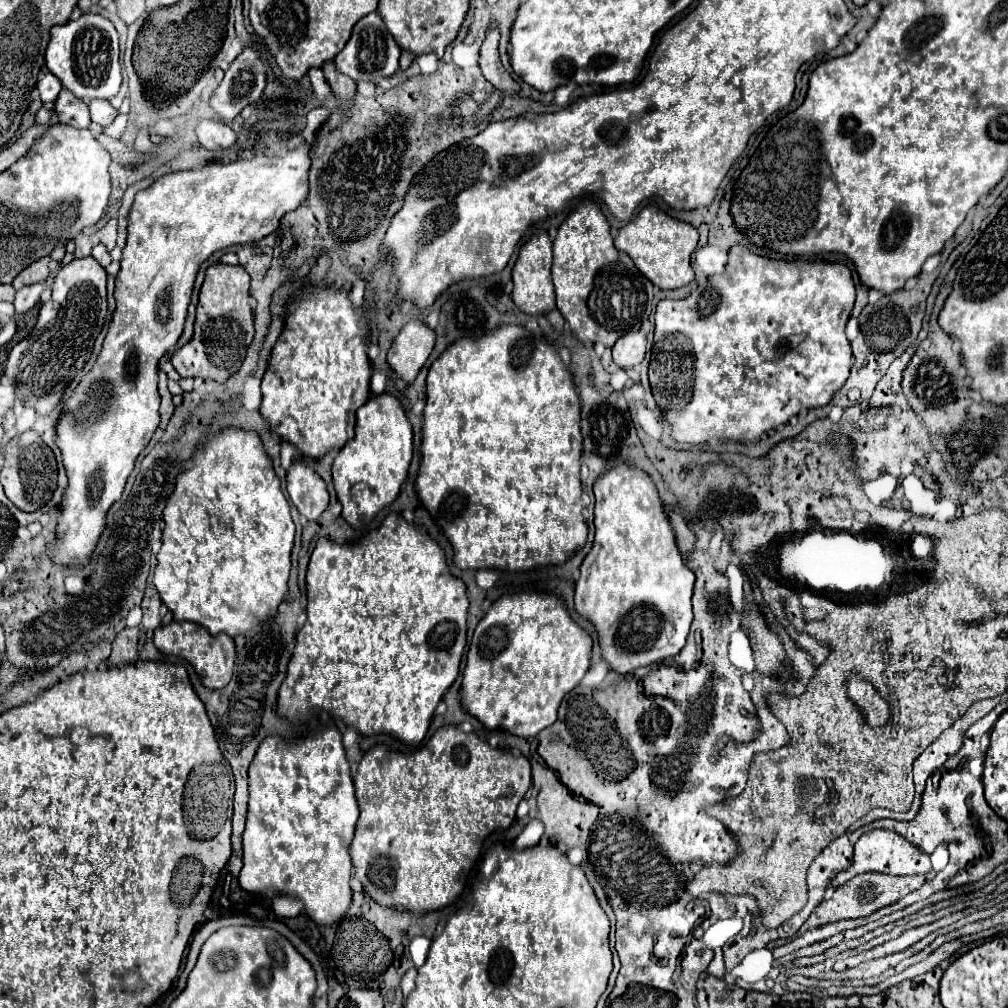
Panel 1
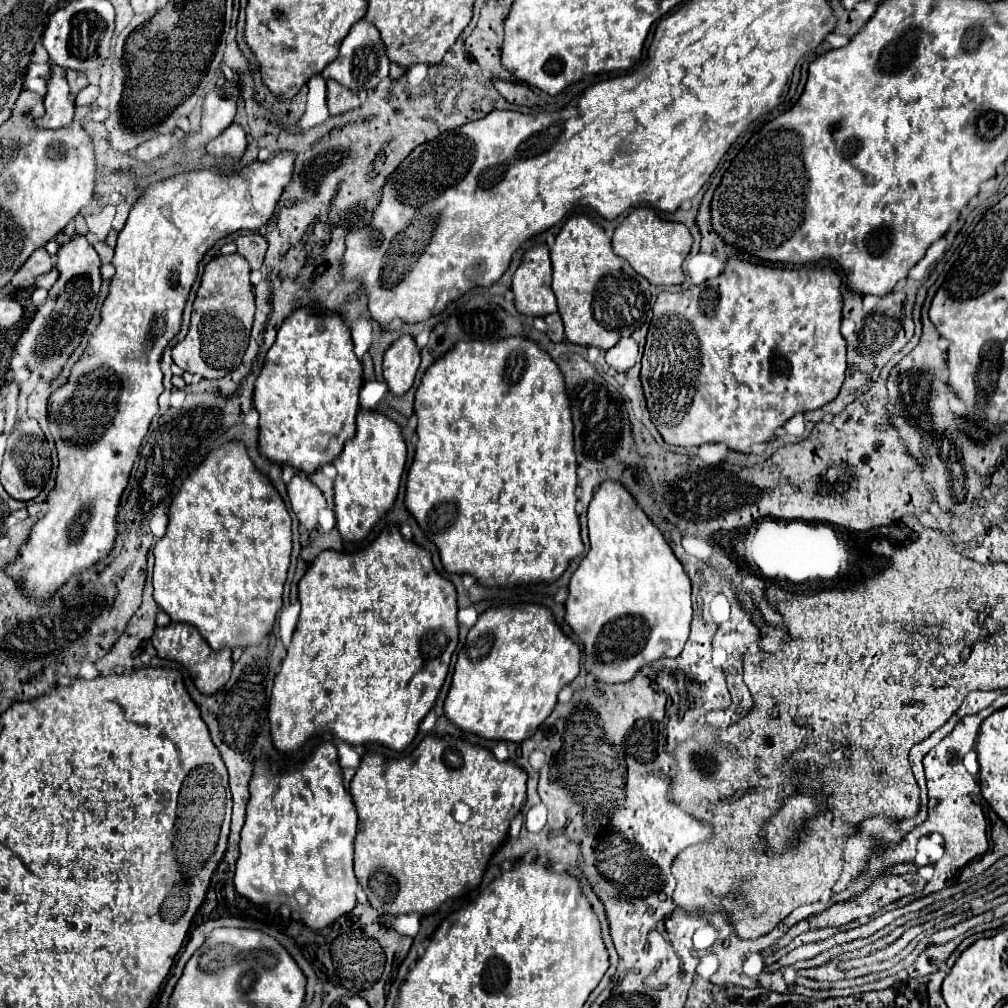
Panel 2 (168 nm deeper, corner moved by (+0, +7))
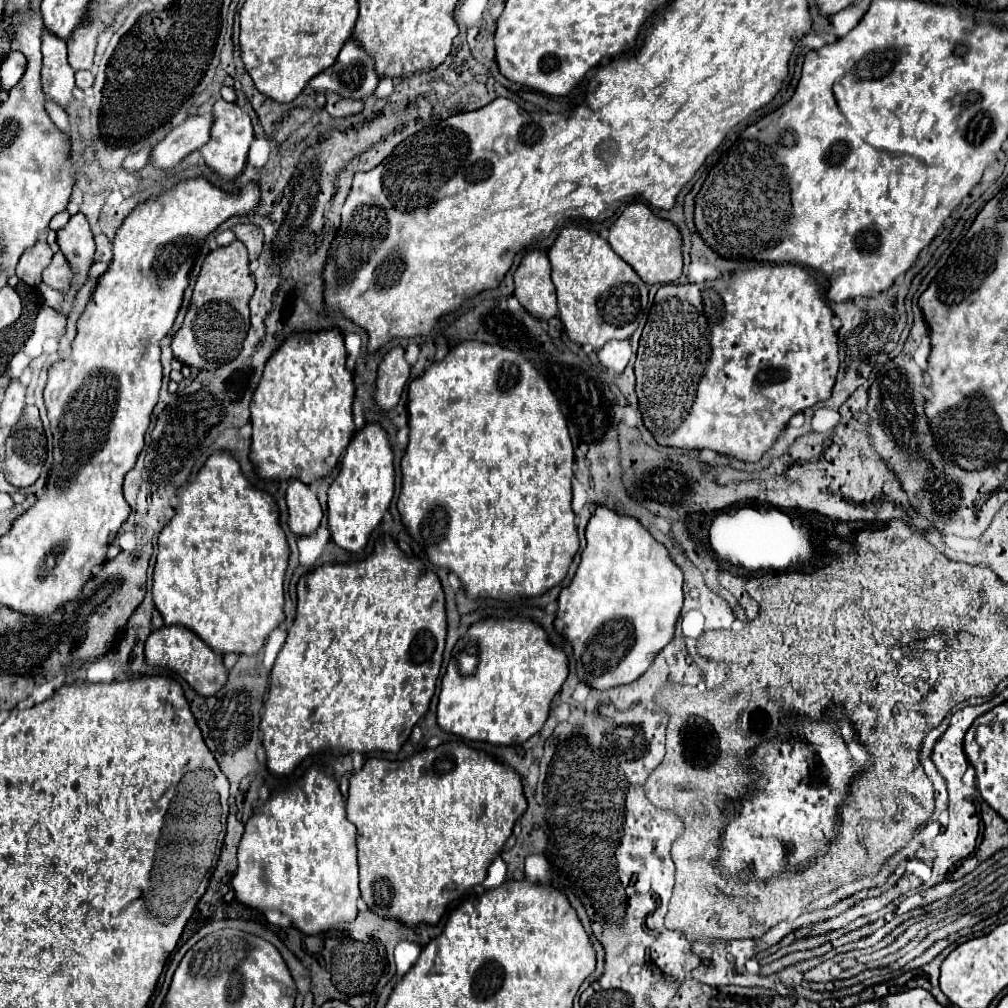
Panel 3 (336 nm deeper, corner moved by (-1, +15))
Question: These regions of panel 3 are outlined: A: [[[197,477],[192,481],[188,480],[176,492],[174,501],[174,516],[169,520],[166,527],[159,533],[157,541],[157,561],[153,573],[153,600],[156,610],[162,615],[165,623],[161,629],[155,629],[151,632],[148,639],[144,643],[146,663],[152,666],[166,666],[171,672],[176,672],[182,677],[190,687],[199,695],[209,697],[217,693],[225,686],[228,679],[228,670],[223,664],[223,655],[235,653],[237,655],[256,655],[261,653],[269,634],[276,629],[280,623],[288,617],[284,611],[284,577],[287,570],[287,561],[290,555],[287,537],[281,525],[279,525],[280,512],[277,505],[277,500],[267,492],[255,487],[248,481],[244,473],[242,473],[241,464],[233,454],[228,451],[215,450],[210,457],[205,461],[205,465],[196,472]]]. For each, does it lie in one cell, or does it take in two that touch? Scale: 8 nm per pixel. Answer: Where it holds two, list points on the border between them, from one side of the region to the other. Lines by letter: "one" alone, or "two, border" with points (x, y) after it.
A: two, border (165, 626), (173, 623), (182, 624), (190, 628), (213, 649), (223, 654)

